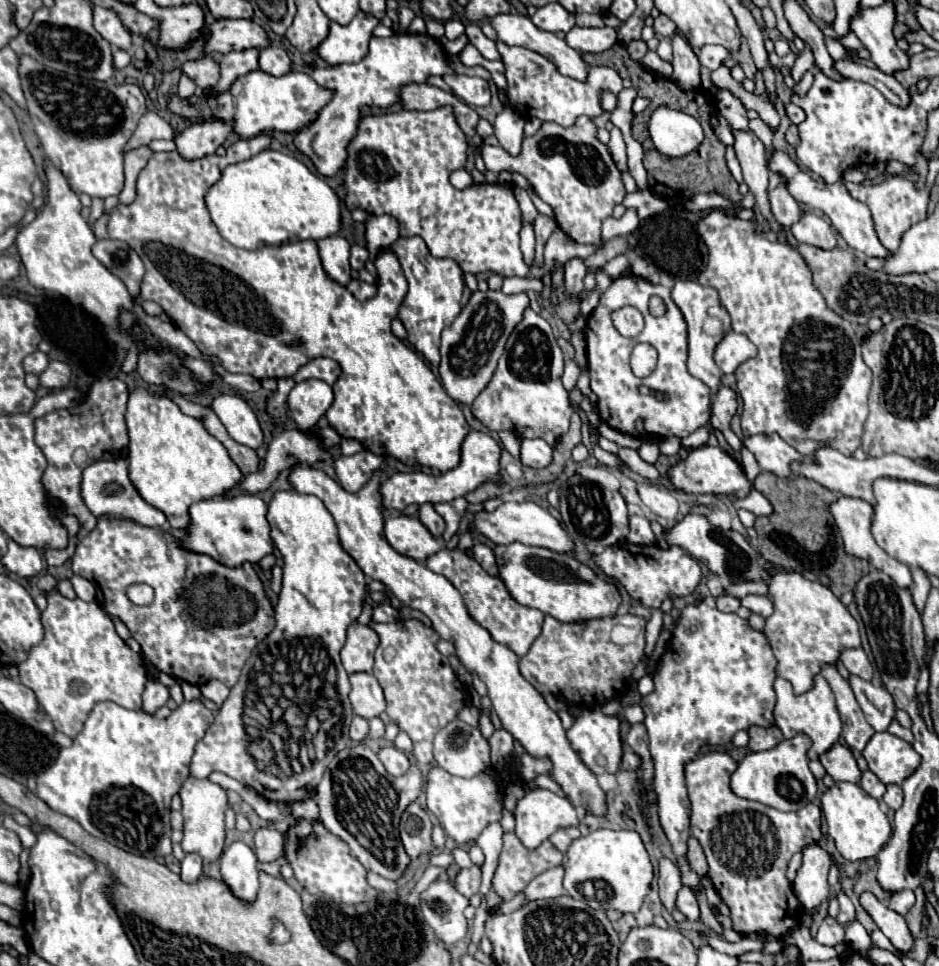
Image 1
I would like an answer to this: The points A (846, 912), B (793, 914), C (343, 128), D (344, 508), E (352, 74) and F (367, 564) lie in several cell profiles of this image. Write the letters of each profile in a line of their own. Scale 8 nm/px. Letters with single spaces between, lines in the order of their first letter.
A
B
C E
D F

